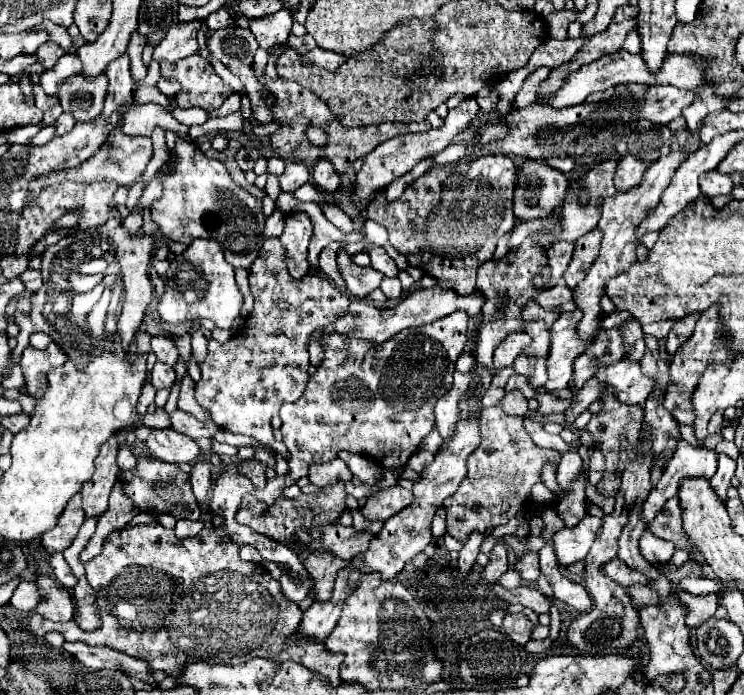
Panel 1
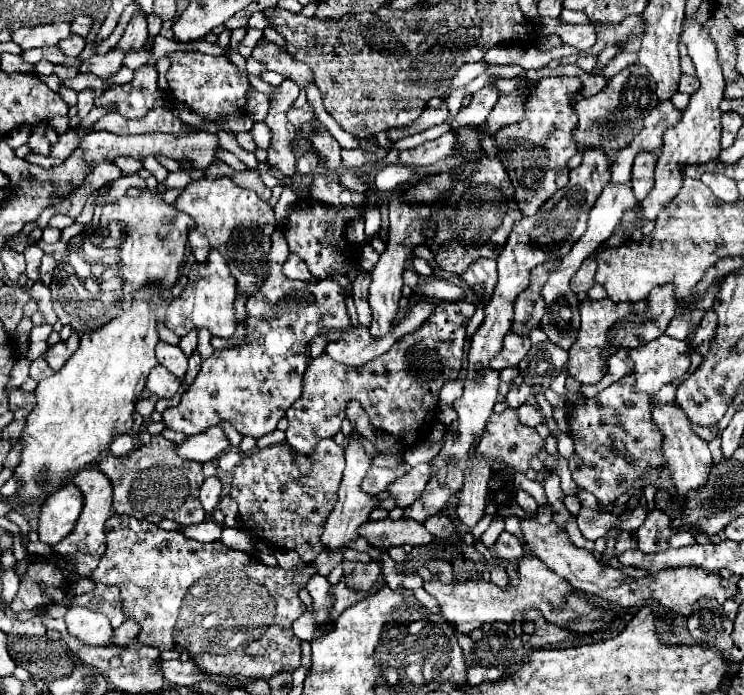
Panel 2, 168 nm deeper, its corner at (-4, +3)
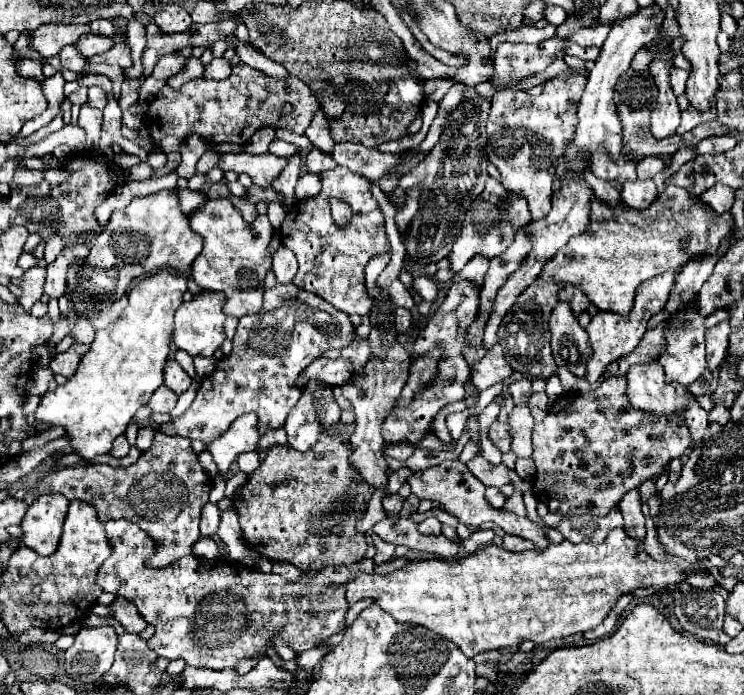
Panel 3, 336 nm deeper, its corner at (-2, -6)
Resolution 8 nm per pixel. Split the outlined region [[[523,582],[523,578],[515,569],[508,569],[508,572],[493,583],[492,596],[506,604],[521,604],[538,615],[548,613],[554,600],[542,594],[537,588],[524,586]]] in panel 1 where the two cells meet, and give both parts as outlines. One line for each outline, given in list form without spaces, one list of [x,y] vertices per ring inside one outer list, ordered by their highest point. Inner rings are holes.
[[[508,569],[508,572],[505,572],[505,574],[500,576],[496,581],[496,583],[500,583],[501,586],[508,589],[518,588],[523,585],[523,582],[523,578],[521,578],[521,575],[519,575],[515,569]]]
[[[493,583],[493,598],[499,598],[506,604],[521,604],[530,608],[535,614],[544,614],[550,611],[550,604],[554,602],[545,594],[542,594],[537,588],[529,586],[519,586],[518,588],[508,589],[501,586],[500,583]]]

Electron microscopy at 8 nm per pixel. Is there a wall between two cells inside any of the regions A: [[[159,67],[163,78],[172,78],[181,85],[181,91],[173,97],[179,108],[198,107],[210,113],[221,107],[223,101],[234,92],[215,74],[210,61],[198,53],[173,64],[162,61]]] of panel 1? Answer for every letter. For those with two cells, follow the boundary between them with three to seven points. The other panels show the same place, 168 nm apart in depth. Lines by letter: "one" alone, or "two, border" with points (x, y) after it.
A: one

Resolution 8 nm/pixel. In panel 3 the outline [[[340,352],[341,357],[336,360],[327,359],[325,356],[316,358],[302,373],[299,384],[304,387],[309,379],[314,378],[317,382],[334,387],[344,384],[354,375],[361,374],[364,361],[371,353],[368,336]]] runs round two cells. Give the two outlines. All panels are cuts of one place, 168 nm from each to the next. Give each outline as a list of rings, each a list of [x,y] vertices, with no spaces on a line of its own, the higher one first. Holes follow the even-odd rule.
[[[365,336],[357,342],[357,344],[350,344],[346,349],[342,349],[341,357],[350,359],[351,362],[354,362],[354,375],[361,374],[361,371],[364,368],[364,361],[369,358],[371,353],[370,342],[368,336]]]
[[[323,356],[316,358],[302,373],[299,384],[306,386],[311,378],[329,387],[340,386],[354,377],[354,362],[345,357],[336,360]]]

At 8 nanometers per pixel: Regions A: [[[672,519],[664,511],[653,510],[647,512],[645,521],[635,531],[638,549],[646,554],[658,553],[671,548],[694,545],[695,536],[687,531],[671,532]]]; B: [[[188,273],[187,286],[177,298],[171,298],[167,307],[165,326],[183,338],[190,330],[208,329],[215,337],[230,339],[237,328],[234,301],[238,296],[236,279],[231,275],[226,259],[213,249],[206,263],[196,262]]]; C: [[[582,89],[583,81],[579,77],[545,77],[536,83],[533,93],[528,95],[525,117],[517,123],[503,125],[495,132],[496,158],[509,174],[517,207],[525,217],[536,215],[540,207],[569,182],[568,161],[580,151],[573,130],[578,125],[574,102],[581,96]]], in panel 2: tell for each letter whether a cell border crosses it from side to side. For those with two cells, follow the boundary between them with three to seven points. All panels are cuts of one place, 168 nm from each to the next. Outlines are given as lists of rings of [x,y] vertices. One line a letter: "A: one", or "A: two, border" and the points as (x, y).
A: one
B: one
C: one

